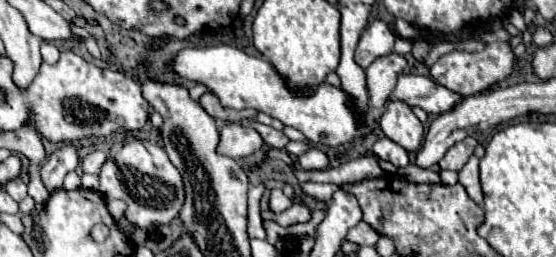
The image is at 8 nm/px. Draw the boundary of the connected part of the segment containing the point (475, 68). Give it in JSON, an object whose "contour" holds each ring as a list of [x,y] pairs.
{"contour":[[[495,21],[491,25],[491,31],[481,33],[479,39],[485,41],[485,49],[481,53],[465,53],[465,51],[447,53],[431,65],[431,77],[439,85],[443,85],[455,93],[461,93],[461,95],[477,95],[477,93],[485,91],[487,87],[501,83],[511,73],[511,65],[513,65],[513,49],[505,43],[509,39],[509,33],[505,31],[501,21]]]}

